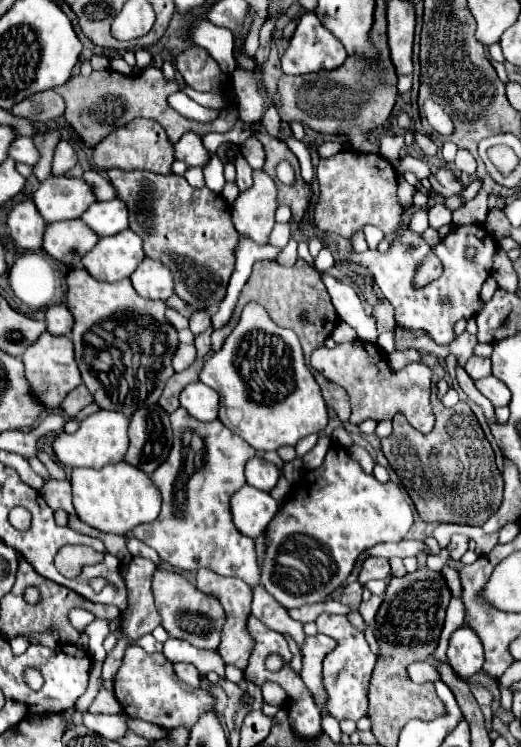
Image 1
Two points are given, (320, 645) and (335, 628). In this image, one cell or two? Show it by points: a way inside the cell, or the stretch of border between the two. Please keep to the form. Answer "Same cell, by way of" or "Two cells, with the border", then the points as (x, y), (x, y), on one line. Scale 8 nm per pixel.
Two cells, with the border (319, 633), (335, 640), (335, 648), (326, 654), (323, 661), (323, 687), (327, 694), (327, 700), (323, 707)

